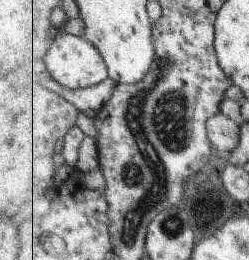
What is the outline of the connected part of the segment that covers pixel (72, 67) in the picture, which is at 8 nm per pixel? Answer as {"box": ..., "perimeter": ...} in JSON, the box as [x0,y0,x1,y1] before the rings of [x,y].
{"box":[42,31,110,90],"perimeter":[[[66,31],[55,33],[42,71],[47,71],[60,85],[72,90],[100,85],[110,77],[106,59],[102,57],[101,51],[87,38],[75,36]]]}

